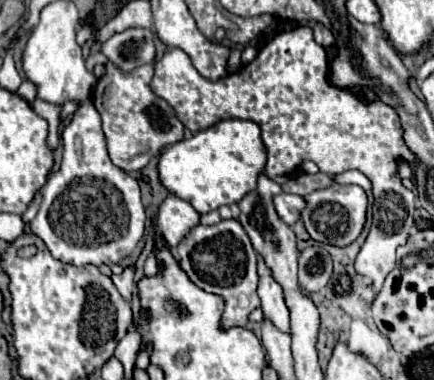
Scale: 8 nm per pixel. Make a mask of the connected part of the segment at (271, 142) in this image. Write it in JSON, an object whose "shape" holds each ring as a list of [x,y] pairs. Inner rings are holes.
{"shape":[[[296,27],[292,31],[276,35],[270,43],[266,43],[256,59],[244,67],[240,67],[234,73],[228,73],[220,77],[218,81],[210,81],[202,77],[194,67],[190,57],[182,49],[168,49],[162,59],[156,61],[156,73],[150,83],[152,91],[166,99],[174,111],[178,113],[178,119],[190,129],[192,133],[204,131],[206,127],[216,125],[224,119],[246,119],[254,121],[260,127],[262,143],[266,147],[266,167],[264,173],[268,177],[278,175],[290,175],[294,173],[304,159],[312,159],[322,173],[334,175],[342,173],[346,169],[358,169],[372,181],[374,191],[374,221],[370,227],[370,233],[366,237],[366,243],[362,245],[354,269],[362,277],[368,277],[374,285],[376,293],[382,289],[382,283],[396,261],[396,249],[406,243],[408,229],[414,225],[414,193],[406,189],[400,183],[400,177],[396,173],[398,161],[414,161],[414,155],[410,149],[406,149],[402,141],[402,127],[398,125],[398,113],[390,109],[388,105],[382,105],[382,101],[374,103],[362,103],[356,95],[352,95],[348,89],[338,89],[330,85],[328,81],[328,55],[322,45],[318,45],[312,37],[310,27]]]}

